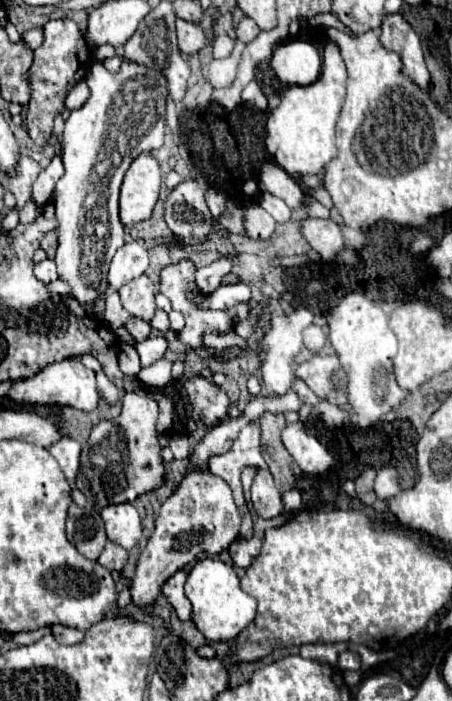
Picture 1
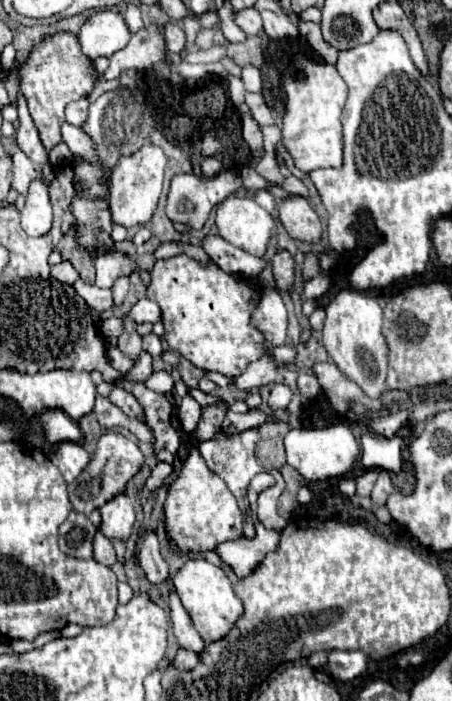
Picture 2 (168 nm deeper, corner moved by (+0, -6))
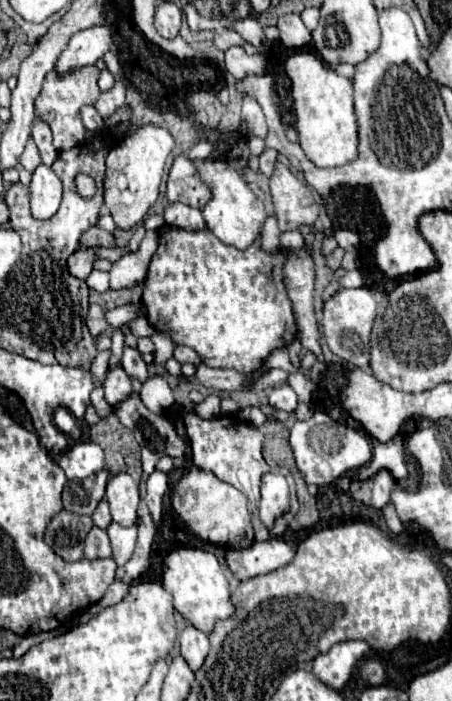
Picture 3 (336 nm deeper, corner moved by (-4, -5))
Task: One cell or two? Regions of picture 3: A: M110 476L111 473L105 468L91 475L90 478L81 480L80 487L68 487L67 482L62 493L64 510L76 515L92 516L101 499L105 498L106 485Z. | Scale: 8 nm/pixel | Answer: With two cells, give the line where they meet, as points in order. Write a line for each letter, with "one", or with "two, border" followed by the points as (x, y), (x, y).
A: one

